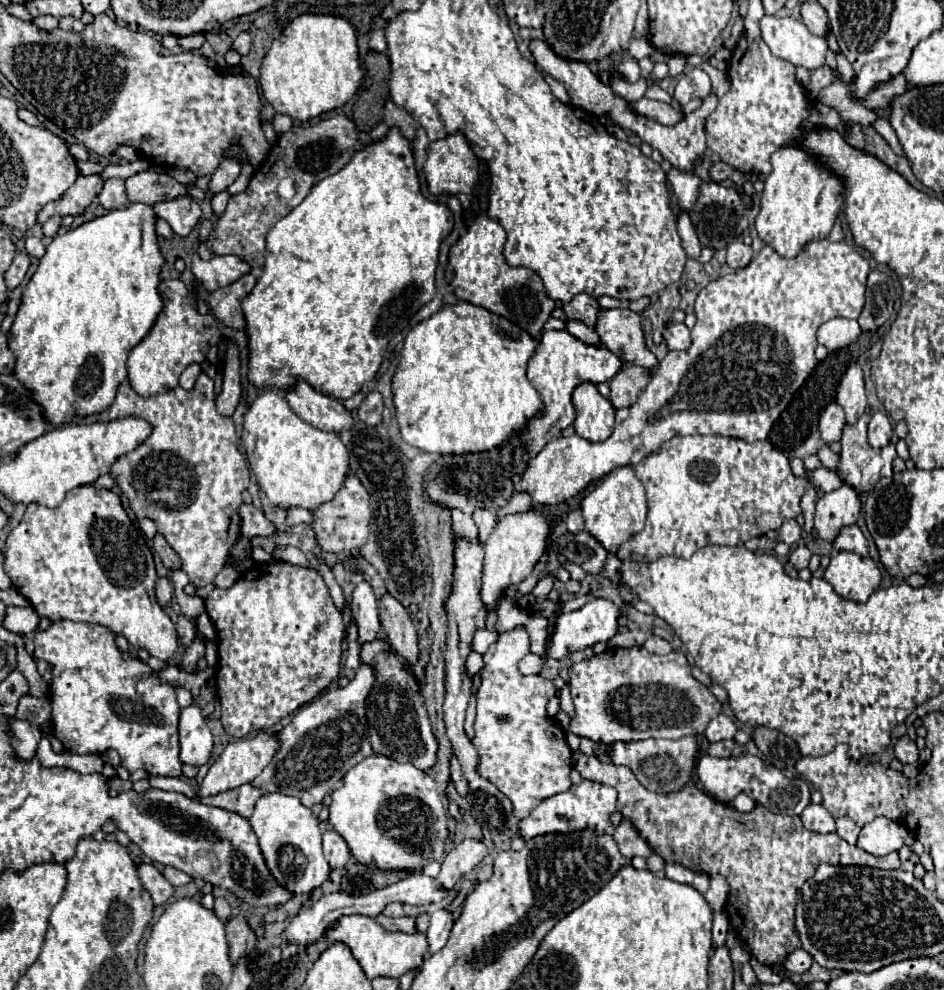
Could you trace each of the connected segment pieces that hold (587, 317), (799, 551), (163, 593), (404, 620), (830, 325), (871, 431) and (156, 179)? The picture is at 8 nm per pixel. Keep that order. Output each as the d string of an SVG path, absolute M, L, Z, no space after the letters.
M576 295L570 303L564 305L564 313L568 319L578 319L582 323L586 323L588 327L596 325L596 311L600 311L600 305L596 303L594 297L590 295Z
M798 545L792 553L790 553L790 563L800 571L800 569L804 569L804 567L808 567L808 561L810 561L810 551L808 551L808 547L806 545Z
M160 577L158 583L156 583L156 599L158 599L158 603L160 603L162 607L166 607L166 605L170 603L172 591L174 591L172 581L170 581L168 577Z
M386 593L378 601L378 609L380 609L380 623L388 637L390 647L408 663L416 663L418 637L406 607L392 593Z
M834 317L818 329L818 343L822 343L828 351L836 351L836 349L842 349L842 347L850 345L852 341L856 341L858 335L860 335L858 321Z
M876 411L870 419L870 425L868 425L868 443L874 449L882 449L890 443L890 437L892 437L890 419L882 411Z
M150 171L128 177L126 191L132 203L146 205L156 205L160 201L170 201L188 195L188 189L168 173L150 173Z

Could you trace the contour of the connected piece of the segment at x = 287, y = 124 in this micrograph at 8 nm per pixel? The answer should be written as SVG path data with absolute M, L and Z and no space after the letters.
M276 113L272 125L274 125L276 135L282 135L282 133L286 133L286 131L292 127L292 119L290 119L288 115L278 115L278 113Z

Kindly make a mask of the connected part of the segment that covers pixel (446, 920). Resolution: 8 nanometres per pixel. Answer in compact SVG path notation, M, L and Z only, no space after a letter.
M444 909L434 911L432 919L430 919L430 927L426 931L426 941L428 941L428 951L424 955L424 959L430 959L434 953L438 953L450 935L450 929L454 925L454 919L450 913L446 913Z

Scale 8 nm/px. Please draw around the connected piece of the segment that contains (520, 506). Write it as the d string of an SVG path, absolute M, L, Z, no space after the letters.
M520 493L520 495L514 495L514 499L506 505L506 507L500 507L498 513L496 513L496 521L500 521L502 517L510 515L510 513L518 513L518 511L527 511L532 507L532 498L528 497L526 493Z

